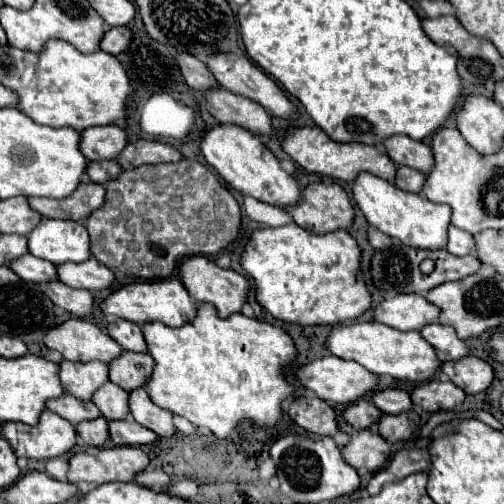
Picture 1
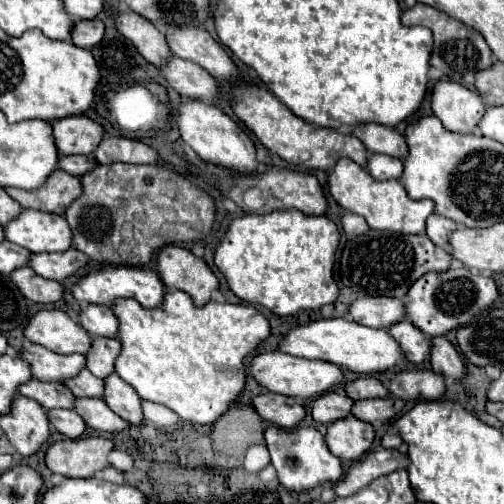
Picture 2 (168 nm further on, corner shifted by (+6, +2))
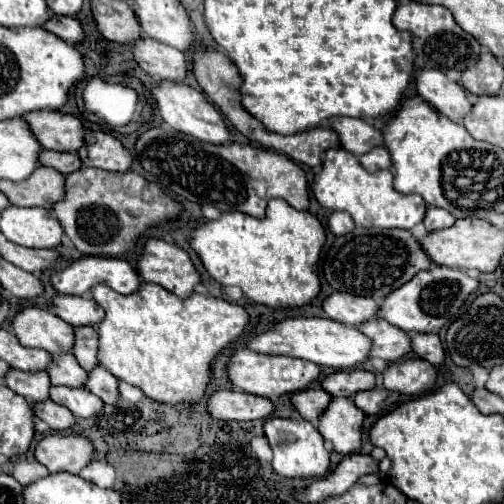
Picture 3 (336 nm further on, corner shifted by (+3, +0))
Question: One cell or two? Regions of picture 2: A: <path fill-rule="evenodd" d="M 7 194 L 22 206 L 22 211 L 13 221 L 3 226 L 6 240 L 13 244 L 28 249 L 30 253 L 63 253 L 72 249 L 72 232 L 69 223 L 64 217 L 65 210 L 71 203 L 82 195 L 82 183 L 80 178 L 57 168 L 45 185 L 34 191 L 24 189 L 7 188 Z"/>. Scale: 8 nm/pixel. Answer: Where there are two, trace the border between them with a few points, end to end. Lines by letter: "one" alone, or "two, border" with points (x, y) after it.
A: two, border (22, 208), (34, 208), (63, 215)

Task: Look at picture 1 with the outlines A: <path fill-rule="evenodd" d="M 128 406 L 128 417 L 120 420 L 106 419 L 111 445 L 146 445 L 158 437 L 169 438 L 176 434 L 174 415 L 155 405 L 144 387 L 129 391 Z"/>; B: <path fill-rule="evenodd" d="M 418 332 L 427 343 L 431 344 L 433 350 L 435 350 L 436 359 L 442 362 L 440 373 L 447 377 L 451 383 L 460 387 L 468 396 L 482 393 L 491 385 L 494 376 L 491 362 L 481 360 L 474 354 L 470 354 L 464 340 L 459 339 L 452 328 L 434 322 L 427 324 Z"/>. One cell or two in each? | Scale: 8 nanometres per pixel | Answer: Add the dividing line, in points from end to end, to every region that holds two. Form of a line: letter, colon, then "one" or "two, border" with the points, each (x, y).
A: two, border (130, 414), (137, 422), (152, 430), (158, 436)
B: two, border (469, 354), (467, 353), (455, 360), (442, 362)

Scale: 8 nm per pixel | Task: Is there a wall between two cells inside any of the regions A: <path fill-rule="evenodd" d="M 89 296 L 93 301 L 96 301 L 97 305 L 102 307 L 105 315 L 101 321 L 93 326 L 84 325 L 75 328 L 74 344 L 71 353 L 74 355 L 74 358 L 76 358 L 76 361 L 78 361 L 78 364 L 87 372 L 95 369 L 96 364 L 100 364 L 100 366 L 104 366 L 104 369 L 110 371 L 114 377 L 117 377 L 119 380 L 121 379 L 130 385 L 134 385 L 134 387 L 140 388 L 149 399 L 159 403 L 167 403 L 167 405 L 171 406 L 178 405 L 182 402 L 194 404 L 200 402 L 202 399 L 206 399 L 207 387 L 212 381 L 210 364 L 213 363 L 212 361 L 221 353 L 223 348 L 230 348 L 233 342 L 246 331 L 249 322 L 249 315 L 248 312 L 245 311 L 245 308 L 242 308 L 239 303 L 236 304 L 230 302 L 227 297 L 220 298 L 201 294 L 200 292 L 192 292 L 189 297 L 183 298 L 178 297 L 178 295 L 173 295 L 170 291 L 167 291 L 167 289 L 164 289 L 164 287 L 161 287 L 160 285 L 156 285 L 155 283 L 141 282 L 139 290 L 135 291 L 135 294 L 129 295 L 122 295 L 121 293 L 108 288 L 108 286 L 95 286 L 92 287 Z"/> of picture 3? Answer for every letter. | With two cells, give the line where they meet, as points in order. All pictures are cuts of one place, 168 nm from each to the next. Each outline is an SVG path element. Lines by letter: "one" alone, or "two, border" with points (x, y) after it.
A: two, border (93, 325), (96, 333), (96, 357), (99, 363)

